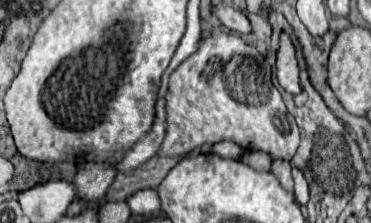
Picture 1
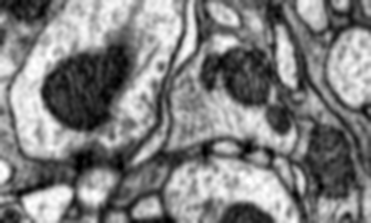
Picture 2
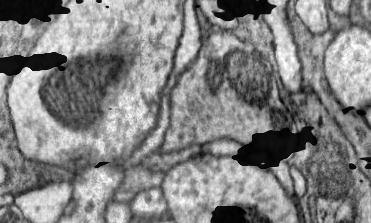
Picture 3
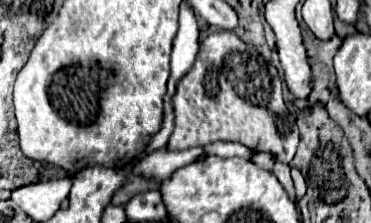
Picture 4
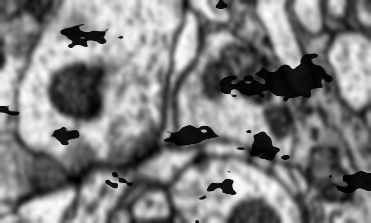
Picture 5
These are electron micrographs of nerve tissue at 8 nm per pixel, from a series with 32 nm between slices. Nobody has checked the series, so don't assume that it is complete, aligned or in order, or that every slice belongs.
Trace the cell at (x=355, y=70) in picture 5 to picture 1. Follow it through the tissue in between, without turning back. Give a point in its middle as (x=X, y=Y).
(x=357, y=71)

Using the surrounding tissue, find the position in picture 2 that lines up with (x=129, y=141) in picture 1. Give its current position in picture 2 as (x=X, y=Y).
(x=134, y=138)

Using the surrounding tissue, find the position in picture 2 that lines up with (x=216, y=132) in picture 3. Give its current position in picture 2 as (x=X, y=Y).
(x=215, y=131)

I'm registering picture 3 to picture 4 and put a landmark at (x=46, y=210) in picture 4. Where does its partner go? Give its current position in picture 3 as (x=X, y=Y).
(x=49, y=215)

